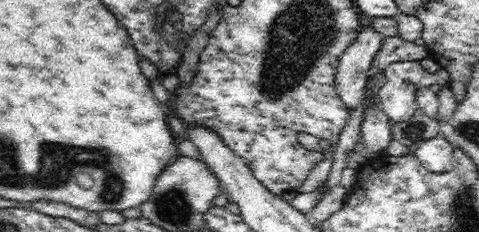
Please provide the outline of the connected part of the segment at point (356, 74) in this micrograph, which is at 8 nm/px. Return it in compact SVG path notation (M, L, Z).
M369 25L358 33L358 37L339 59L334 77L335 90L349 112L368 96L368 72L383 40L382 34L373 30L373 25Z

